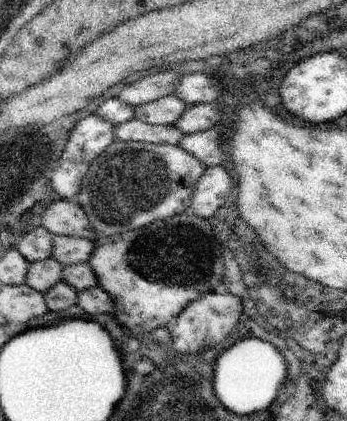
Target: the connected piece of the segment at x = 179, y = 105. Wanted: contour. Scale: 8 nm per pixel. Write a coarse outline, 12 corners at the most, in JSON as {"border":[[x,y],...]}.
{"border":[[172,93],[137,107],[134,118],[175,125],[192,106]]}

